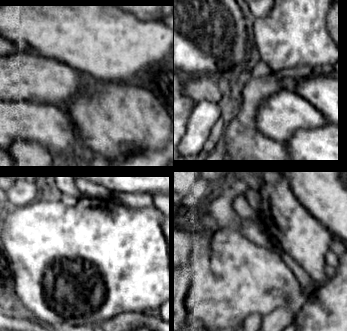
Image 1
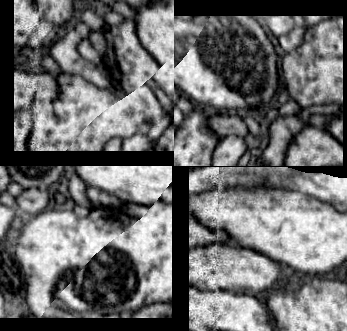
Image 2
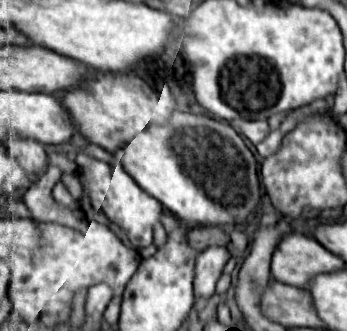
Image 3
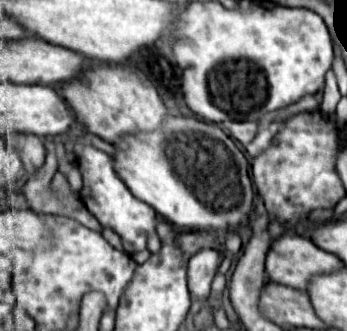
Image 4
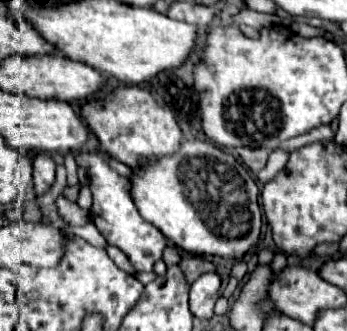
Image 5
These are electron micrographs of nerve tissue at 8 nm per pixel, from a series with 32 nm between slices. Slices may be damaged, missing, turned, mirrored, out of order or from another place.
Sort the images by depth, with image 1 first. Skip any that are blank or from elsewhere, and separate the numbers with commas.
1, 2, 3, 4, 5

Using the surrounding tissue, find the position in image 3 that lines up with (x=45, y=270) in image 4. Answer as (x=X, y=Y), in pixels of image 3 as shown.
(x=43, y=279)

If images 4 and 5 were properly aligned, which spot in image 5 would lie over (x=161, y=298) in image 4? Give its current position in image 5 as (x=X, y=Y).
(x=163, y=320)

